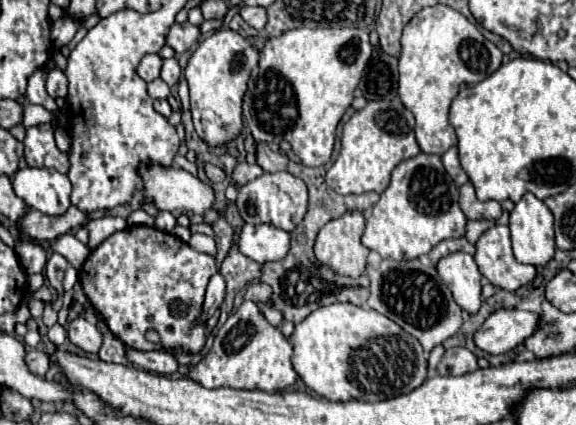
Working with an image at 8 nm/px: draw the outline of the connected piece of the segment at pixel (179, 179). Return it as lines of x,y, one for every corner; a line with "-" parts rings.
145,164
139,168
139,178
141,178
141,190
147,202
153,202
159,210
167,210
173,216
193,216
193,214
203,214
205,210
211,208
213,204
213,190
203,184
197,176
191,176
179,166
167,166
163,168
161,164

